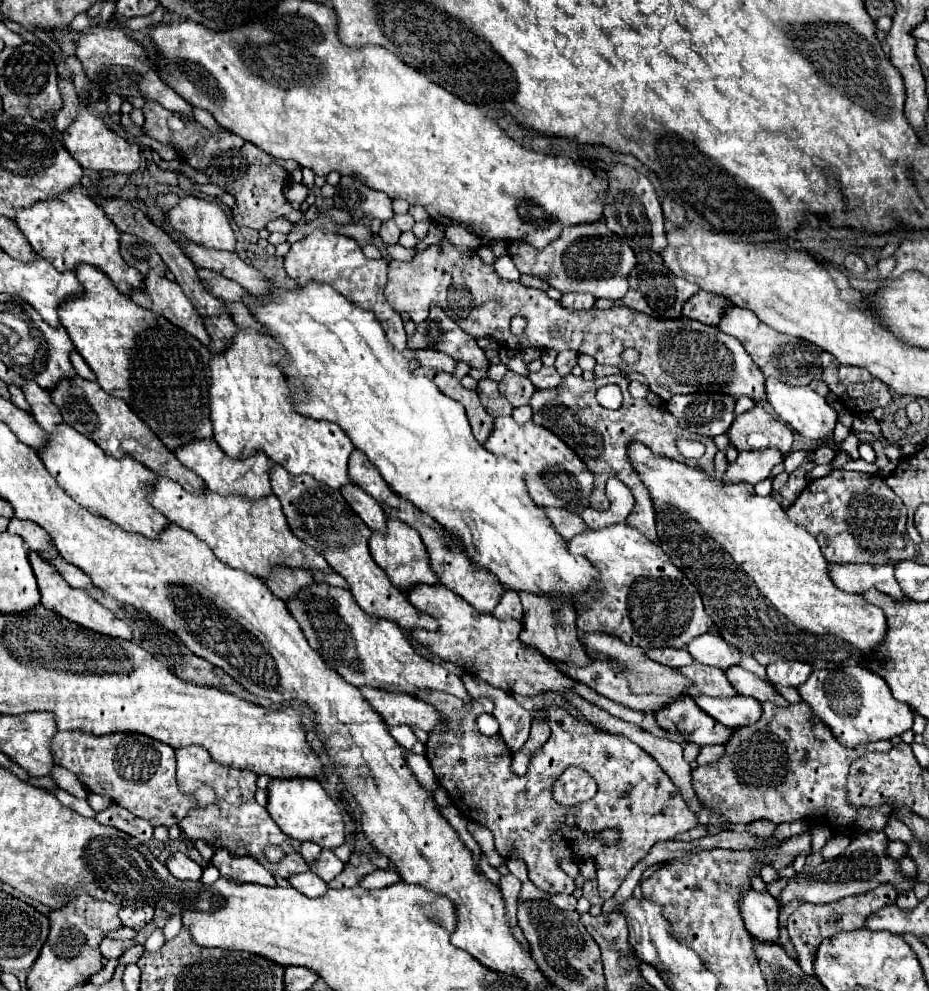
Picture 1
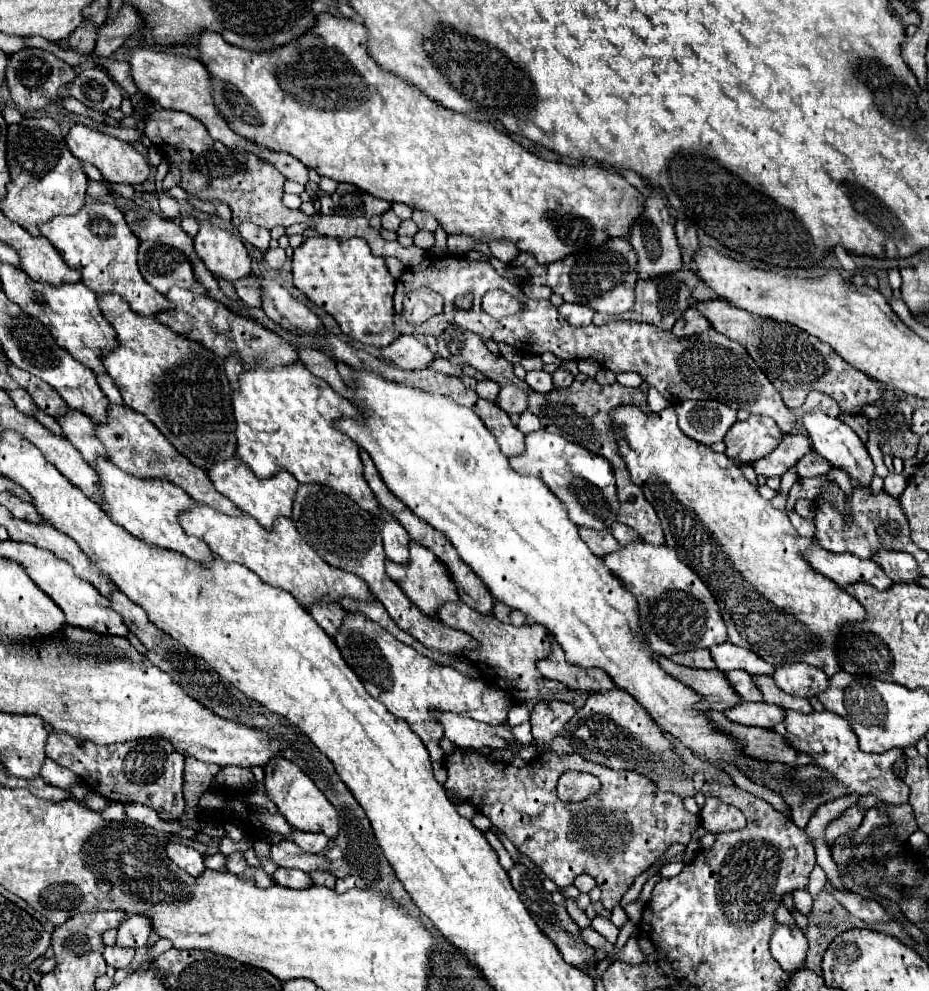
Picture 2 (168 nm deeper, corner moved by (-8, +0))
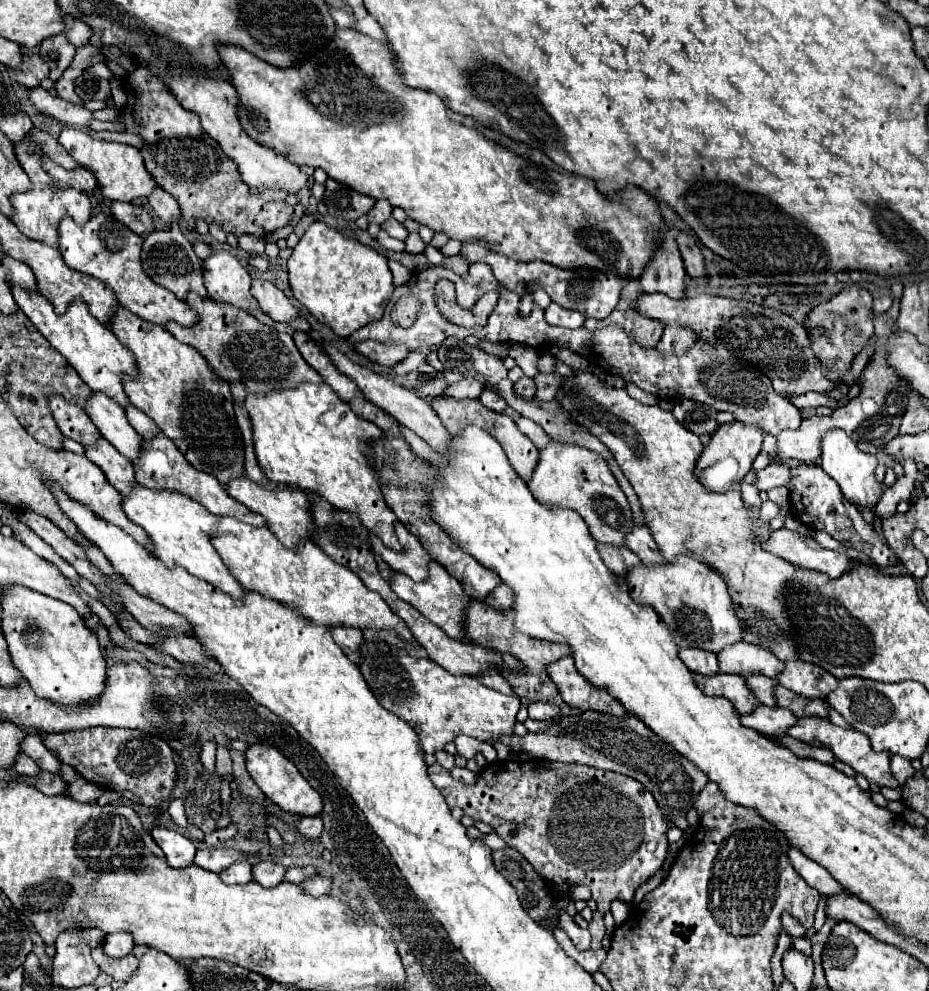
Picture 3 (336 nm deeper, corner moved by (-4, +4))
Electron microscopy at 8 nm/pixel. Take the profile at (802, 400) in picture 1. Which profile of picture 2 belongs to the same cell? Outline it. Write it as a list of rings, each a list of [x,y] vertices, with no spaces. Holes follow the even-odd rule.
[[[819,410],[805,414],[801,422],[803,422],[805,430],[809,432],[813,450],[817,454],[821,454],[833,468],[845,470],[849,474],[849,478],[853,478],[857,484],[865,484],[865,486],[871,484],[871,480],[875,476],[875,466],[871,464],[871,456],[869,456],[865,444],[859,440],[859,436],[845,422],[841,422],[839,418],[831,418]]]

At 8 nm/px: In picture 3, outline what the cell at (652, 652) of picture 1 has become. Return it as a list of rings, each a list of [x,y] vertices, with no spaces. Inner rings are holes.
[[[681,648],[679,650],[679,658],[683,660],[683,664],[691,672],[701,672],[705,676],[711,676],[711,674],[719,672],[717,654],[713,654],[713,652],[699,650],[699,648]]]

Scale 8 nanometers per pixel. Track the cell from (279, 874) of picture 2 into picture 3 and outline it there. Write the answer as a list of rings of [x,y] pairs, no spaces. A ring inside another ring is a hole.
[[[261,860],[253,866],[253,880],[259,882],[261,886],[277,886],[283,882],[287,868],[283,864],[277,864],[273,860]]]

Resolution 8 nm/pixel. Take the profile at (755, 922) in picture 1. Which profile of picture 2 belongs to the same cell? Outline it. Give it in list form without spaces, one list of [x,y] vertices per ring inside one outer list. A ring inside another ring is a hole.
[[[777,924],[771,936],[771,954],[787,974],[797,972],[797,968],[805,966],[807,948],[809,948],[807,938],[797,926],[789,928]]]

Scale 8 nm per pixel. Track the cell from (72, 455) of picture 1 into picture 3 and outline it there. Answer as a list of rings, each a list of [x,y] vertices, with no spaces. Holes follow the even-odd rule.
[[[135,484],[129,494],[123,494],[121,500],[123,512],[131,522],[141,526],[155,546],[155,556],[165,562],[165,566],[181,566],[189,574],[213,584],[233,598],[241,598],[243,588],[229,576],[221,556],[213,548],[209,540],[209,532],[213,532],[213,524],[217,524],[217,516],[207,512],[199,502],[189,500],[189,496],[181,492],[161,492],[141,484]]]

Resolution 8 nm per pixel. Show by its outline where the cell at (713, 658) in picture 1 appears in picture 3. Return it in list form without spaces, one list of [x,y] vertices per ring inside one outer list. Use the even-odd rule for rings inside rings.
[[[735,642],[723,648],[717,654],[717,658],[719,658],[719,670],[727,674],[741,674],[741,676],[763,674],[775,678],[783,668],[783,662],[777,660],[773,652],[765,648],[757,648],[755,644],[747,644],[747,642]]]

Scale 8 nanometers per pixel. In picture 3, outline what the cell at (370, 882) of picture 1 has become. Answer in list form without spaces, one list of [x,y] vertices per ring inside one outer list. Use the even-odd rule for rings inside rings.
[[[313,876],[305,882],[301,882],[301,886],[305,886],[305,892],[309,892],[311,896],[321,896],[321,894],[331,894],[333,880],[327,876]]]

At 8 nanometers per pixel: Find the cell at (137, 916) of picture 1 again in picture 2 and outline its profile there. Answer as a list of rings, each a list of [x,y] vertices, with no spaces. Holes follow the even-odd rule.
[[[131,916],[125,922],[121,922],[121,926],[117,928],[117,942],[115,946],[121,948],[139,948],[147,944],[147,938],[151,934],[151,922],[145,916]]]

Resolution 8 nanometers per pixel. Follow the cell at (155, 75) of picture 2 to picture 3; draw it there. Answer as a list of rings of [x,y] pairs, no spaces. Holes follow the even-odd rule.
[[[177,76],[167,82],[167,90],[179,100],[181,106],[199,114],[203,130],[219,142],[229,158],[233,158],[233,162],[239,166],[241,176],[245,178],[245,184],[249,184],[251,188],[261,184],[277,186],[285,192],[299,192],[307,184],[307,176],[297,164],[291,164],[287,158],[281,158],[269,148],[263,148],[241,130],[241,124],[237,120],[237,92],[229,82],[209,76]]]

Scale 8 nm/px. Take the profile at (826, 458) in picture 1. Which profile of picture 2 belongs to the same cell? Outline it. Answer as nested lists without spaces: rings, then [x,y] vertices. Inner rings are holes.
[[[811,452],[801,462],[797,462],[795,468],[797,468],[797,478],[813,478],[825,474],[831,466],[817,452]]]

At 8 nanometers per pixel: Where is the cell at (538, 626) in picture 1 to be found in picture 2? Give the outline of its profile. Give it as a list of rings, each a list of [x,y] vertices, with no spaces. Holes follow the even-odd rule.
[[[549,634],[549,640],[551,640],[551,646],[553,646],[553,652],[547,658],[537,662],[537,668],[545,678],[557,680],[571,690],[579,690],[579,692],[587,692],[587,694],[615,688],[613,680],[603,670],[577,668],[577,666],[569,664],[565,660],[565,654],[563,654],[561,646],[553,640],[551,634]]]

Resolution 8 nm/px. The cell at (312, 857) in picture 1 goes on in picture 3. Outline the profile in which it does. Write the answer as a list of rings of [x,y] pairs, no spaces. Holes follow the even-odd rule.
[[[319,816],[299,818],[291,828],[295,832],[299,832],[301,836],[305,836],[305,838],[319,838],[321,836],[321,830],[323,830],[323,822],[321,822]]]

